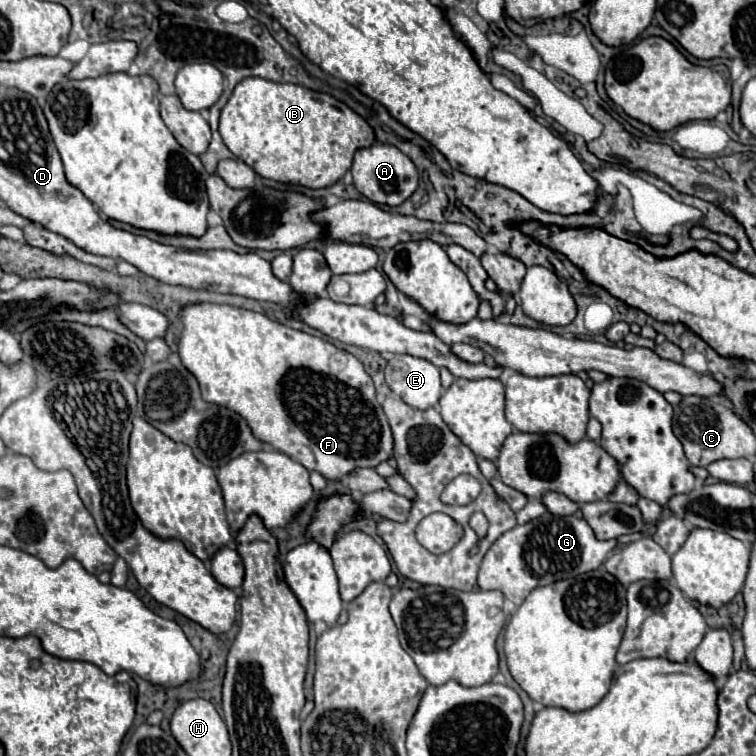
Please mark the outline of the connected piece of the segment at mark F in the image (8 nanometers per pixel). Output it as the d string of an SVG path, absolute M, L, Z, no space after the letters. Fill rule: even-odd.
M193 304L193 306L187 306L187 308L181 310L181 318L183 318L183 332L181 332L181 338L179 338L179 356L181 356L183 366L187 370L191 370L191 374L197 378L197 382L201 386L203 400L205 402L215 402L219 406L227 406L229 410L235 410L251 426L251 432L255 434L257 440L269 444L273 450L279 450L279 452L291 456L293 460L303 464L307 470L319 472L325 480L341 480L347 474L351 474L355 468L377 468L381 462L387 462L389 458L393 458L393 434L391 434L389 422L383 414L383 408L375 398L373 380L365 372L363 364L355 356L351 356L349 352L339 350L333 344L329 344L329 342L325 342L317 336L299 332L299 330L283 326L275 320L269 320L265 314L235 308L235 306L227 306L227 304Z

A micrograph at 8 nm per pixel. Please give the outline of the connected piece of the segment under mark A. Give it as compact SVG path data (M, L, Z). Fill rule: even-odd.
M375 142L369 148L357 150L351 172L353 172L355 188L365 198L369 198L371 202L377 202L377 204L387 204L387 206L397 206L397 204L405 202L417 188L417 180L419 180L415 164L399 148L381 144L381 142Z

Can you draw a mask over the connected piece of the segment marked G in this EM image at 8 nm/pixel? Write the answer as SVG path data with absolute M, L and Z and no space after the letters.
M547 512L537 520L507 530L493 542L481 562L477 586L481 590L501 590L507 600L511 600L515 606L521 606L525 596L537 586L549 586L551 582L597 570L609 552L615 550L615 546L617 540L599 542L593 538L593 530L585 520Z

